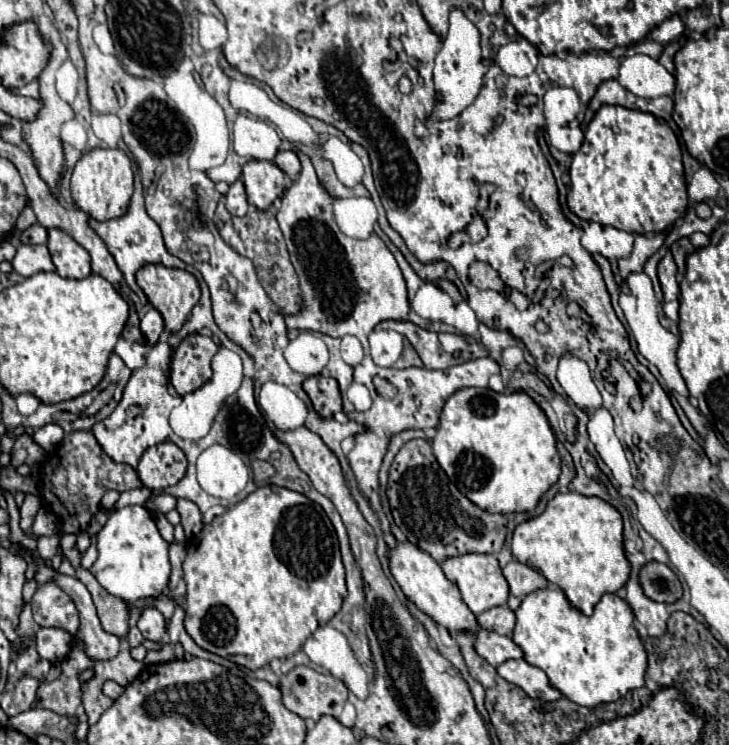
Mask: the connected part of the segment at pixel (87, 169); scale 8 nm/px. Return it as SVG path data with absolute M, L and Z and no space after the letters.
M90 149L86 151L72 173L72 197L76 207L86 211L90 217L104 221L110 217L118 217L126 211L128 201L134 191L134 173L128 155L122 149Z

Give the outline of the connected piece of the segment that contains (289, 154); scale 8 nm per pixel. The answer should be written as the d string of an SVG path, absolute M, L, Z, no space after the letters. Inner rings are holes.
M278 151L278 155L274 157L274 163L294 181L296 175L300 173L300 159L294 151Z

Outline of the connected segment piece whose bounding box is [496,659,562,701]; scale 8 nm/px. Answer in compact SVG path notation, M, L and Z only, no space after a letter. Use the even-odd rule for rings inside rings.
M510 659L496 667L498 675L510 681L512 685L520 687L528 697L542 699L542 701L556 701L562 697L554 687L550 687L546 673L542 669L528 665L524 659Z

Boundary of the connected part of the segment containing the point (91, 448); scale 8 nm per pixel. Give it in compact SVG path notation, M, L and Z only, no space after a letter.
M74 431L64 435L62 445L46 457L40 477L42 507L60 519L62 533L82 533L88 527L92 515L100 509L100 499L108 489L124 493L128 489L142 487L136 471L126 463L114 463L110 457L106 457L90 431Z

